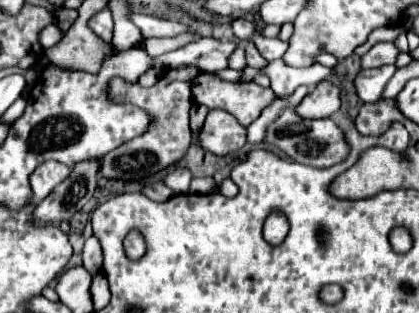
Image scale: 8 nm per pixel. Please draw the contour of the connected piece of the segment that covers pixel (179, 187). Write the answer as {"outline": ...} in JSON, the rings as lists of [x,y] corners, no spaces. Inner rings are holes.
{"outline":[[[176,169],[168,177],[164,177],[164,183],[178,195],[178,193],[189,193],[192,174],[188,169]]]}

